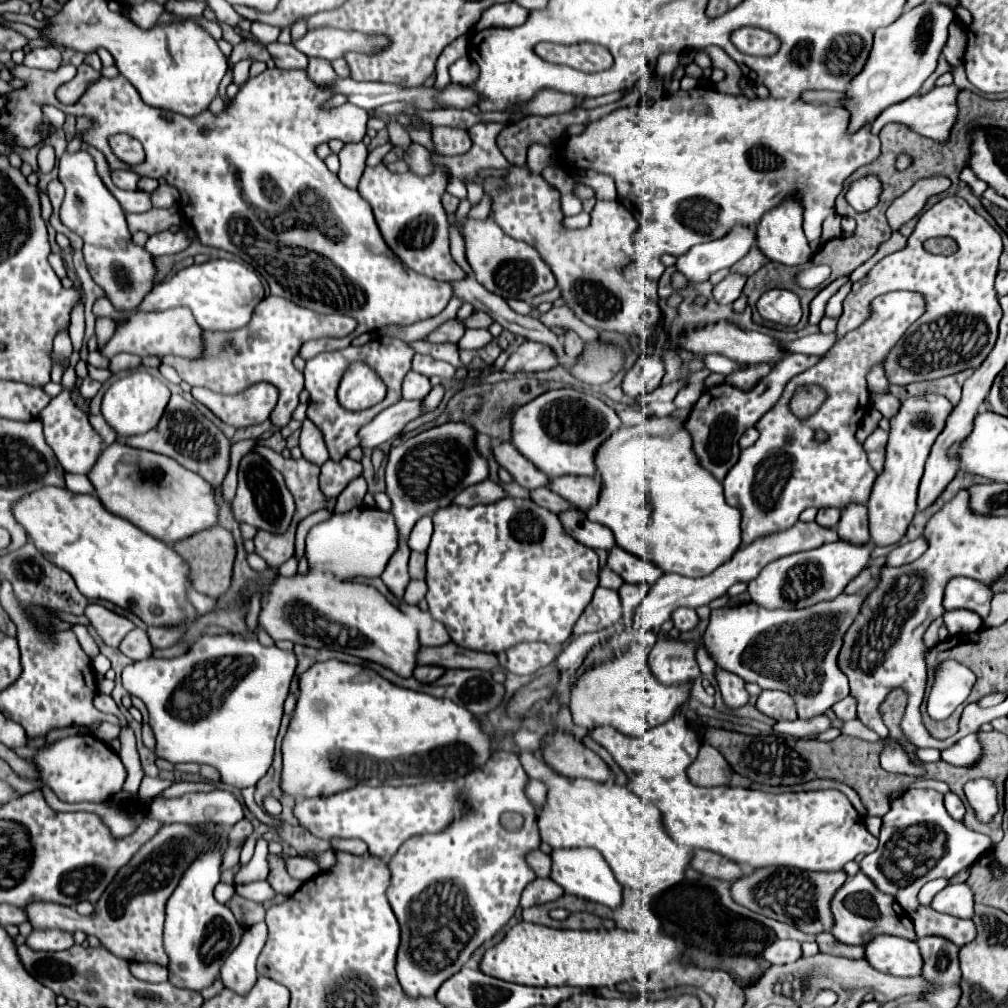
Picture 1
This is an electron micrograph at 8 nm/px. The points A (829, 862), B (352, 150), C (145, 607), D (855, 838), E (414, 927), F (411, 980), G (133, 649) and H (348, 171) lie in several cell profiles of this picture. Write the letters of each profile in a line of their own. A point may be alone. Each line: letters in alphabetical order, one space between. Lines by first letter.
A D
B H
C
E F
G

